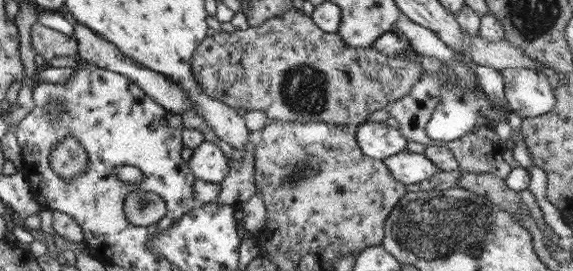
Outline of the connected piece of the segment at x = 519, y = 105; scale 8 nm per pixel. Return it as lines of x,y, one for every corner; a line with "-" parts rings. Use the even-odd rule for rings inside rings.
504,68
499,73
509,112
521,120
546,114
554,106
553,86
540,70

